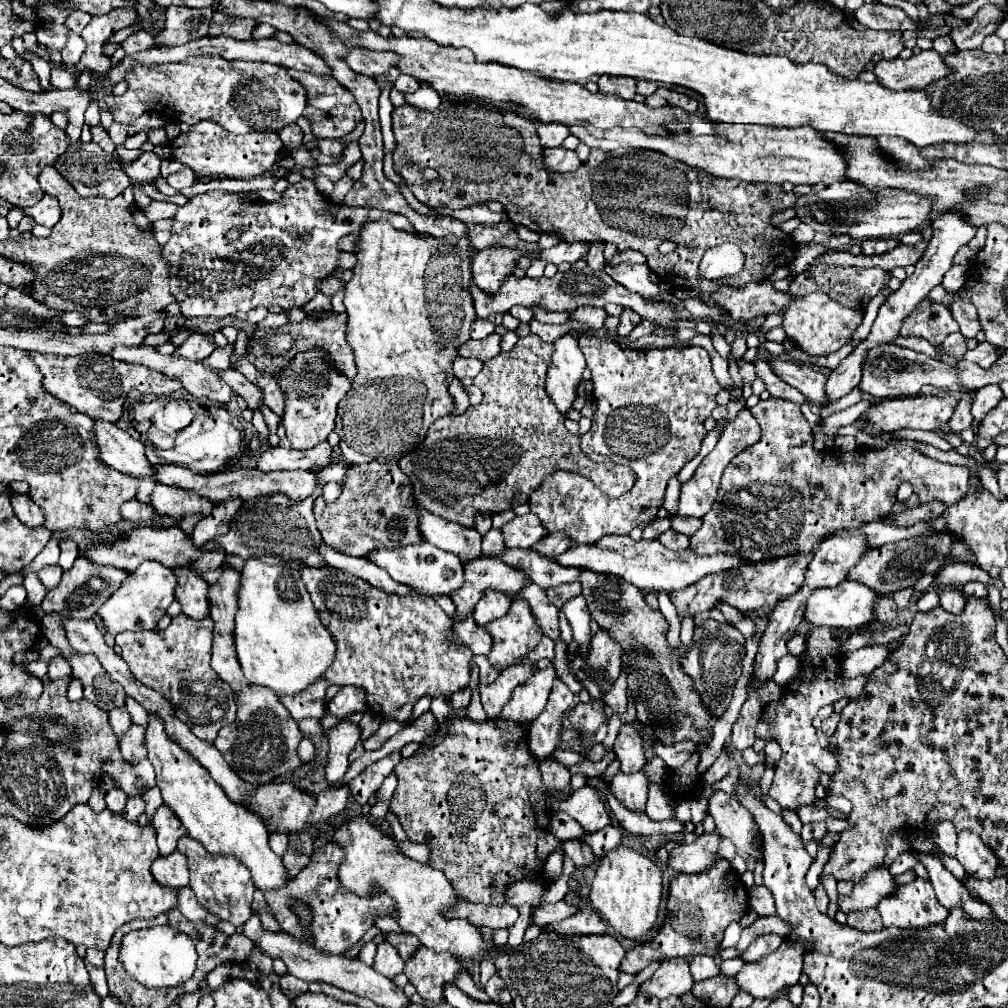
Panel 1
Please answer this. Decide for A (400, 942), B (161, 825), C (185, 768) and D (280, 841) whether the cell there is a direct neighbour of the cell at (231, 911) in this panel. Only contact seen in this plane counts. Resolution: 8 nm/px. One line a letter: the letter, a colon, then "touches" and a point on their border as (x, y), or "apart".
A: apart
B: touches (179, 838)
C: touches (226, 855)
D: apart

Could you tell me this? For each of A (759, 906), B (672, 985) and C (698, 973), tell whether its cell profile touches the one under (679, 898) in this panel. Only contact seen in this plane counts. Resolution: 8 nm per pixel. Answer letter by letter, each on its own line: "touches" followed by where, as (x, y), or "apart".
A: touches (748, 897)
B: touches (675, 957)
C: touches (701, 953)

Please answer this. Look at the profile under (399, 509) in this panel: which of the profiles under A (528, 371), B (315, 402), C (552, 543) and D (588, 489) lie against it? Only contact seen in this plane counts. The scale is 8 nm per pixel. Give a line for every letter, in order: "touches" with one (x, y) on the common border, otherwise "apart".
A: touches (410, 482)
B: apart
C: apart
D: apart

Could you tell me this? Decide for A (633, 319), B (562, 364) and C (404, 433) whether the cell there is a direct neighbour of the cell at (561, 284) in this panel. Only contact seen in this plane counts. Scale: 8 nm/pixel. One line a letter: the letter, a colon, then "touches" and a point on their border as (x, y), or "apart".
A: touches (635, 311)
B: apart
C: touches (471, 298)

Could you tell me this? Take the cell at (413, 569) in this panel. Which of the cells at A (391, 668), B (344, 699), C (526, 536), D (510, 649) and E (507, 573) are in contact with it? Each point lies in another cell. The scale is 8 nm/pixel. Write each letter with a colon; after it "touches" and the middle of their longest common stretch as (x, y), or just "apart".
A: touches (422, 594)
B: apart
C: apart
D: apart
E: touches (462, 580)

